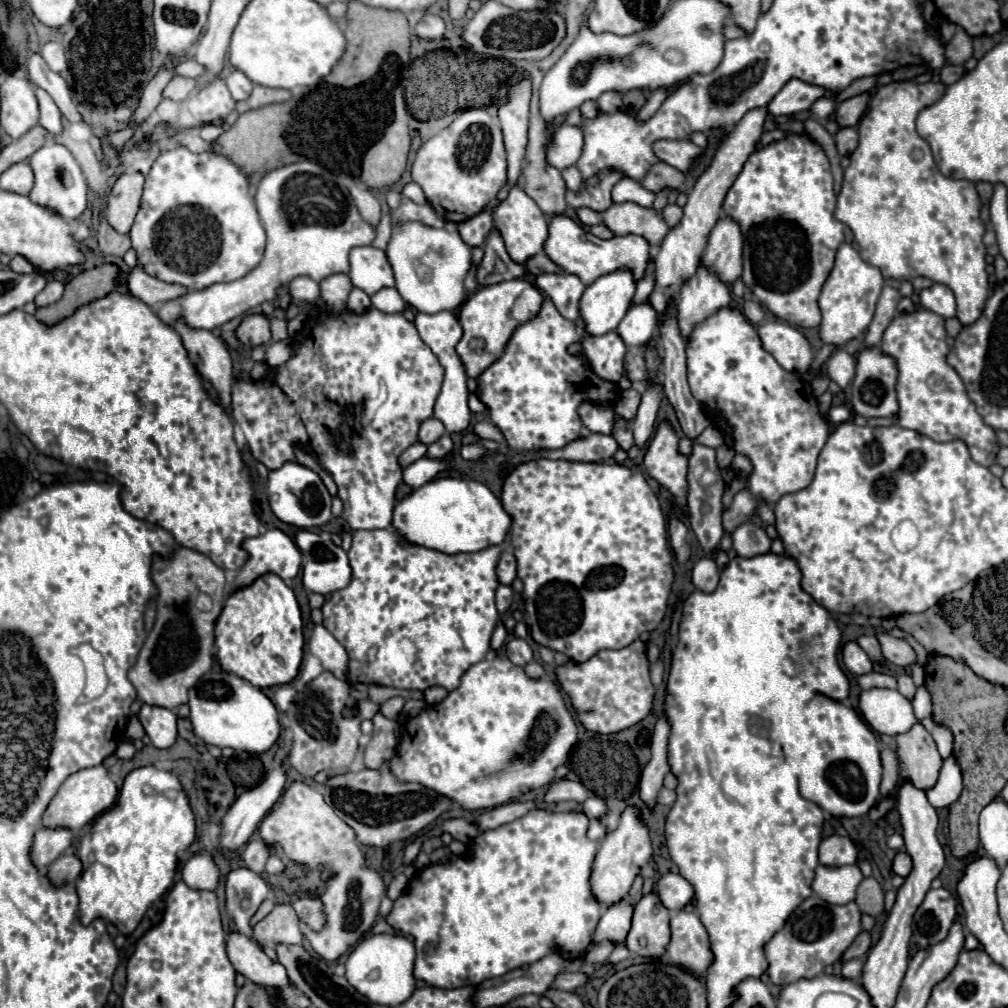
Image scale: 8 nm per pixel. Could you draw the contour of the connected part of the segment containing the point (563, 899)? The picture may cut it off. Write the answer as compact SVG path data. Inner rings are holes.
M534 809L528 815L482 831L468 847L468 855L452 855L448 863L430 863L416 871L406 891L394 901L384 921L414 941L414 979L430 987L458 989L484 979L506 975L550 953L582 953L588 949L602 903L590 887L598 843L588 837L590 819L582 811L554 813Z

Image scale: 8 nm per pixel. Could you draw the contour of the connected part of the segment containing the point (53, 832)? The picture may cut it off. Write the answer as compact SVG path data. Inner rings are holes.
M42 827L34 835L34 845L32 845L32 859L38 869L48 867L54 859L58 859L72 843L72 831L64 827L48 829Z

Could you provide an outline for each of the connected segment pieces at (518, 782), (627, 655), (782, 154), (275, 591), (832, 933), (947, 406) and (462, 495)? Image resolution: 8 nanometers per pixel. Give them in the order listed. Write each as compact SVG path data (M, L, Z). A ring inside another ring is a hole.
M488 651L480 663L466 671L458 689L450 691L440 703L404 721L398 745L386 767L398 781L420 783L466 811L486 811L550 785L556 777L556 769L568 761L576 741L578 727L566 709L560 687L546 677L530 679L524 669L514 665L506 655Z
M636 639L628 647L598 651L584 663L566 663L556 667L560 687L570 695L582 725L594 733L616 733L642 721L654 701L654 687L648 675L646 645Z
M788 133L786 139L756 149L744 163L724 199L724 215L738 221L744 233L744 273L746 287L776 317L794 327L818 327L822 313L818 307L820 289L832 269L838 245L844 241L844 225L834 219L836 193L826 153L806 133Z
M274 573L260 575L250 585L234 589L216 619L218 661L224 671L236 673L254 687L290 683L302 661L302 617L294 591Z
M810 895L802 901L784 927L774 933L774 937L764 945L766 959L770 963L768 975L774 985L786 987L800 979L814 979L824 973L828 965L834 965L840 955L852 945L852 941L862 933L862 913L858 905L830 905L818 895Z
M926 309L914 313L902 313L894 317L892 323L886 327L880 349L898 361L898 383L896 383L896 393L900 403L898 425L914 429L934 441L960 439L968 445L970 455L976 463L990 467L996 461L1000 443L996 439L994 429L982 421L974 403L968 399L962 379L946 363L948 345L946 345L944 317ZM932 375L942 377L946 387L934 389L930 381Z
M440 477L440 479L434 479L418 489L414 489L412 493L408 493L396 501L394 513L392 513L392 527L400 533L400 537L406 543L436 549L436 551L442 551L448 555L472 553L472 551L482 551L490 545L500 545L508 535L510 523L512 523L512 519L502 509L500 499L486 485L472 481L472 479L458 479L458 477Z

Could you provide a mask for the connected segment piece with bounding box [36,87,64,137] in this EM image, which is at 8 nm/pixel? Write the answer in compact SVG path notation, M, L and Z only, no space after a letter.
M36 87L36 97L38 97L38 103L40 103L40 125L48 131L50 137L60 135L62 129L64 129L60 109L52 101L52 97L40 87Z

